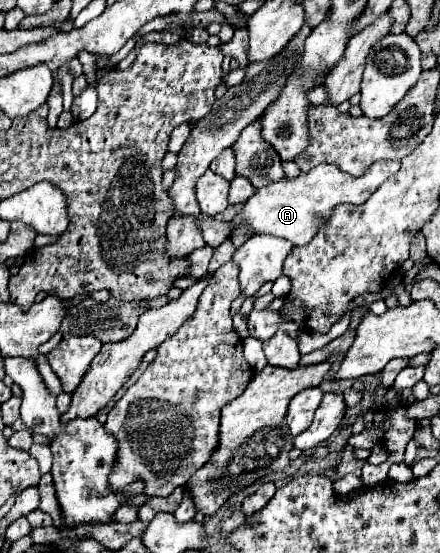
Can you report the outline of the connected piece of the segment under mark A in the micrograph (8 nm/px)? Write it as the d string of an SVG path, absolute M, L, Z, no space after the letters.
M376 161L366 169L362 177L350 177L336 165L322 163L308 173L302 173L296 179L284 177L282 181L276 181L258 189L256 195L244 203L244 211L232 223L236 227L240 227L242 223L248 223L256 235L268 233L268 235L288 239L294 245L306 245L318 233L320 223L322 221L326 223L330 219L332 209L336 205L340 203L362 205L390 175L392 173L386 173L386 161Z

